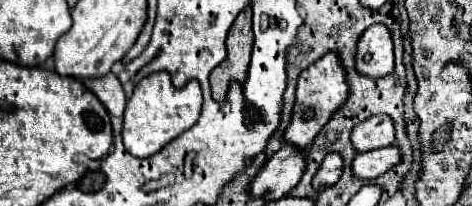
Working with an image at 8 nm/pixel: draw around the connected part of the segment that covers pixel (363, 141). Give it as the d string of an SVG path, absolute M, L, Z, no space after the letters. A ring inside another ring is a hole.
M375 114L353 128L353 146L357 152L385 148L395 142L395 124L387 114Z

